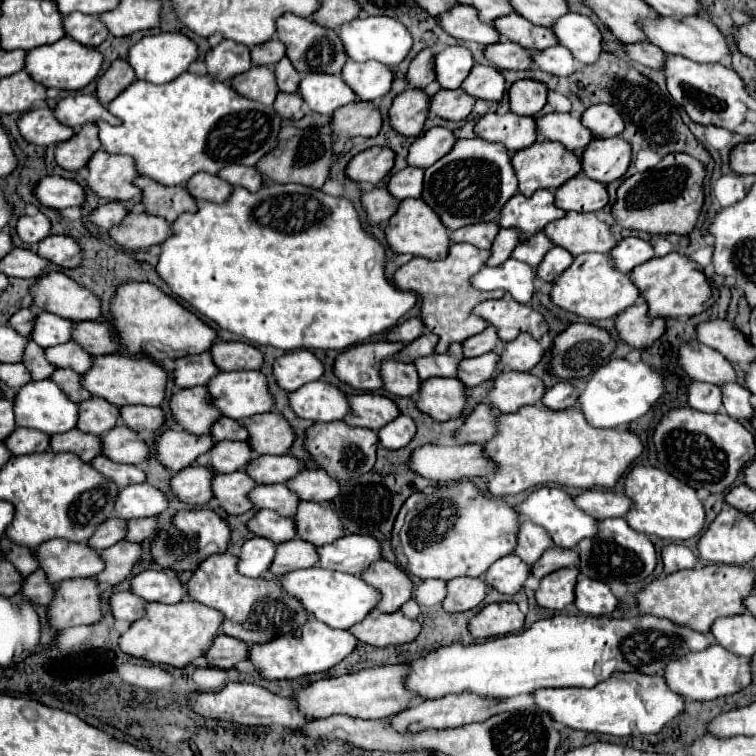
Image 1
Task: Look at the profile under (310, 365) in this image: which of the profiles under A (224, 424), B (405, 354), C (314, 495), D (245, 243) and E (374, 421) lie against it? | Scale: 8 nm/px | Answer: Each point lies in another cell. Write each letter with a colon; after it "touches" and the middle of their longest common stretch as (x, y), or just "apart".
A: apart
B: apart
C: apart
D: touches (299, 349)
E: apart

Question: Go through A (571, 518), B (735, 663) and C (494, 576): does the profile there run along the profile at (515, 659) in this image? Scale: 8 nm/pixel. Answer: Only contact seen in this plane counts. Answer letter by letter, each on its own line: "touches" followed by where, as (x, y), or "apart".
A: apart
B: touches (685, 654)
C: apart

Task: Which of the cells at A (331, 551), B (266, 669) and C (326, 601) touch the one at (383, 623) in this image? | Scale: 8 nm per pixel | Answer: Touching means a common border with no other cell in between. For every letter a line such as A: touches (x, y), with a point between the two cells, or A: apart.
A: apart
B: touches (352, 635)
C: touches (363, 618)

